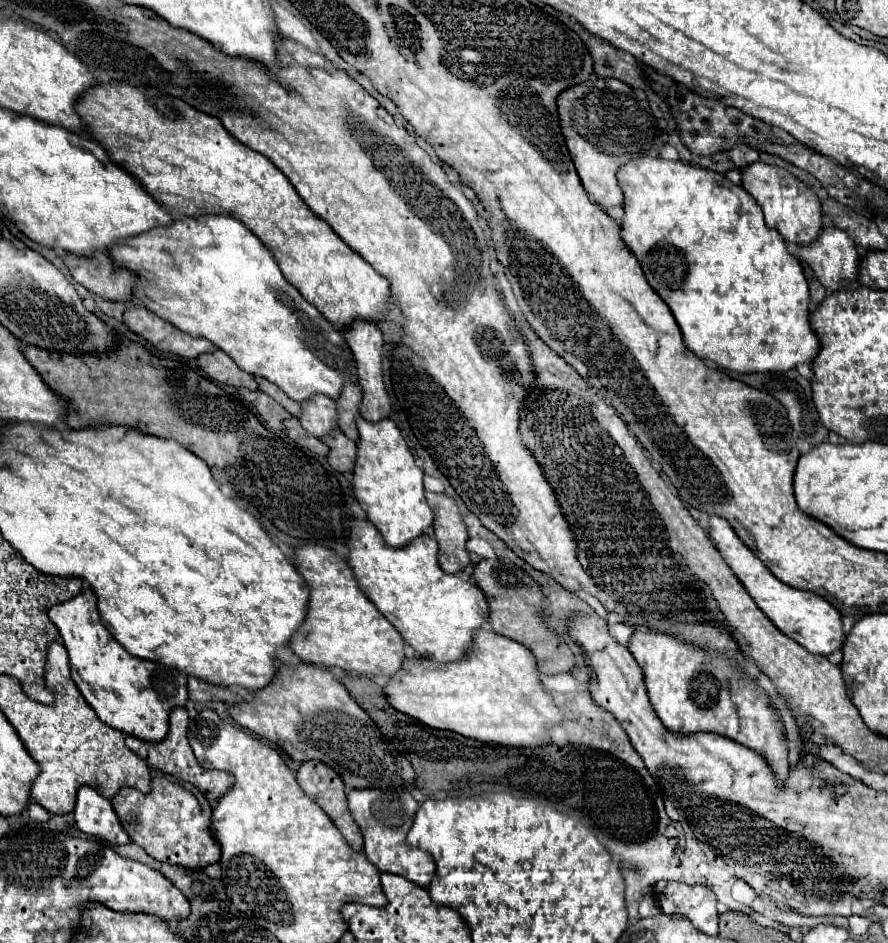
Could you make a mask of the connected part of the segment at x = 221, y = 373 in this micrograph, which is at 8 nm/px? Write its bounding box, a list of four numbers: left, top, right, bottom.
[198,349,258,391]

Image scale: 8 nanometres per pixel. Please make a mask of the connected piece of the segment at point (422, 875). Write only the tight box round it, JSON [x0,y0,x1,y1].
[348,789,436,887]

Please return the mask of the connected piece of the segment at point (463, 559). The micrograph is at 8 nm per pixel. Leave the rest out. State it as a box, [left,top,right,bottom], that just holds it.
[426,493,470,573]

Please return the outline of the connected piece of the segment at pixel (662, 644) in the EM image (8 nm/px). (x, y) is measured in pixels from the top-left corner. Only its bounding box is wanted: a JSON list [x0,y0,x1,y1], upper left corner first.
[628,631,788,781]

